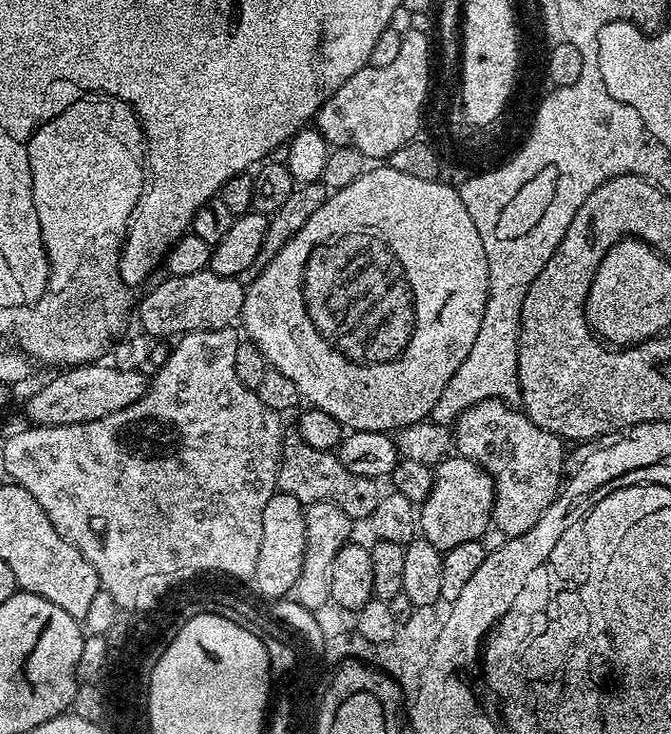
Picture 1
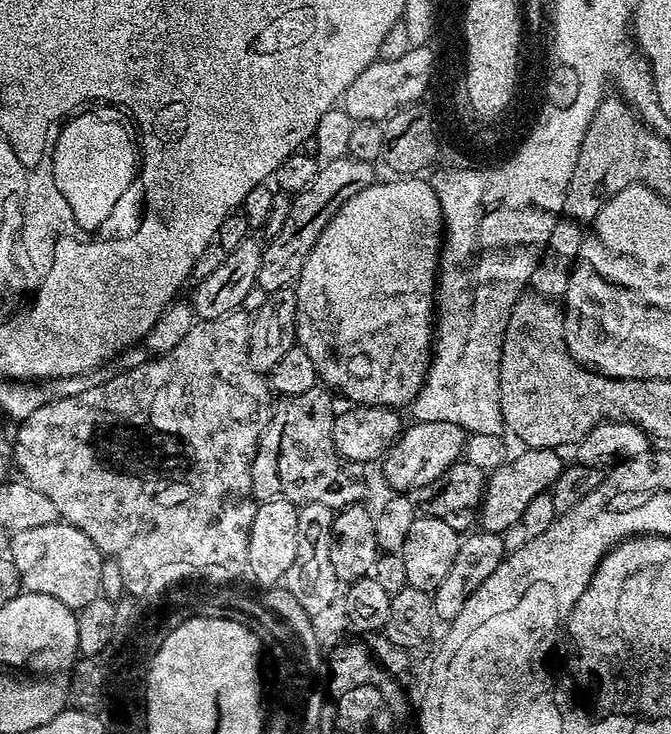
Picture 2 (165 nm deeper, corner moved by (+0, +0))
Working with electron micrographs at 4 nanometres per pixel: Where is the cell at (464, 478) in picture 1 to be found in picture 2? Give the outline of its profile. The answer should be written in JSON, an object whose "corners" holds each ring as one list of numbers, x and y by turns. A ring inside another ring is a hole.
{"corners":[[530,448,521,451,520,456,496,469,489,471,484,485,484,495,480,497,478,524,483,531,504,533,510,526,520,522,526,506,538,498,538,494,548,492,558,474,566,466,566,460,555,448]]}

